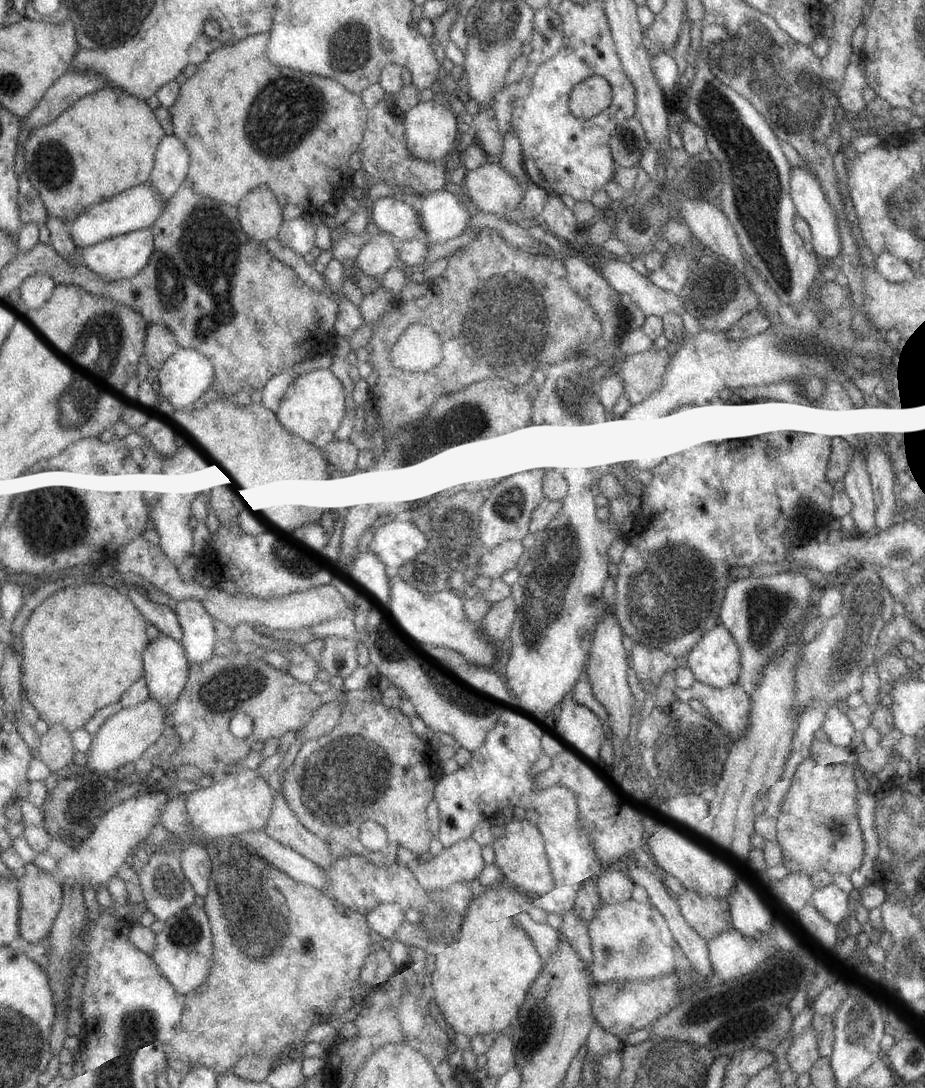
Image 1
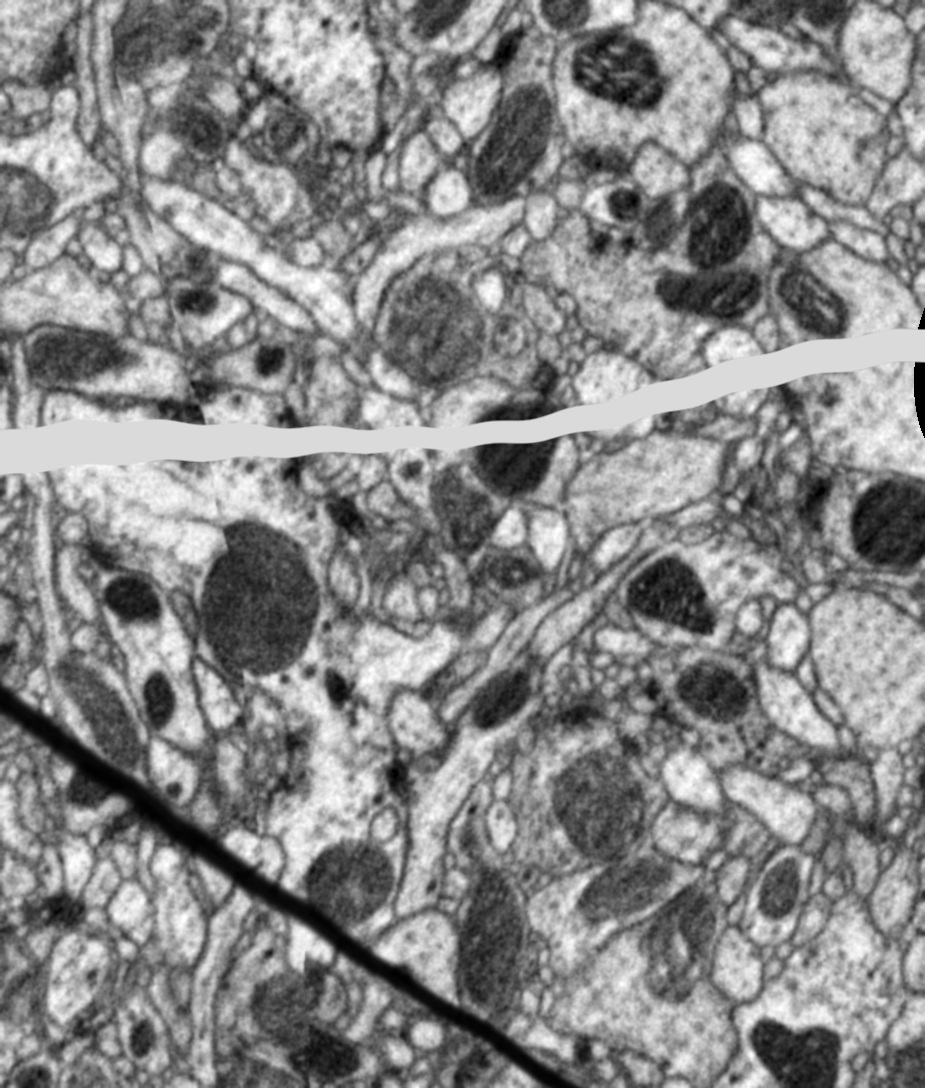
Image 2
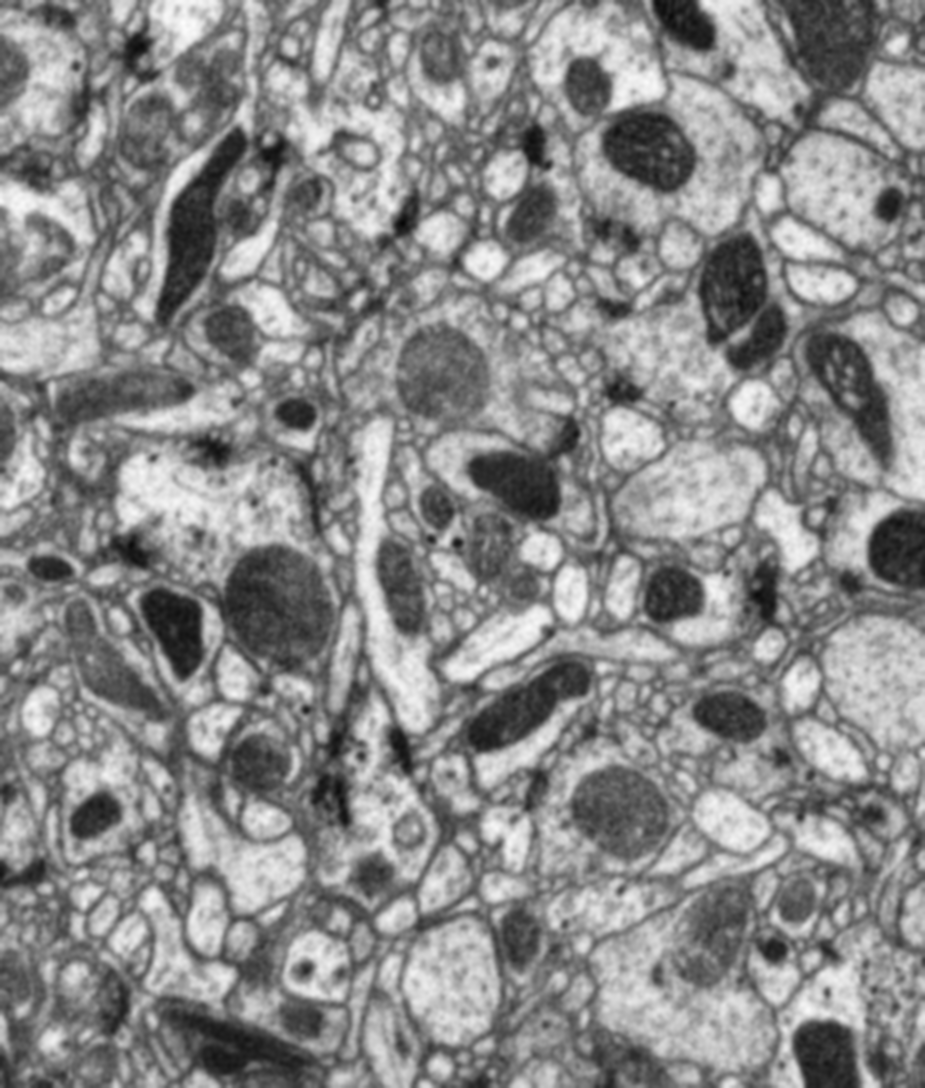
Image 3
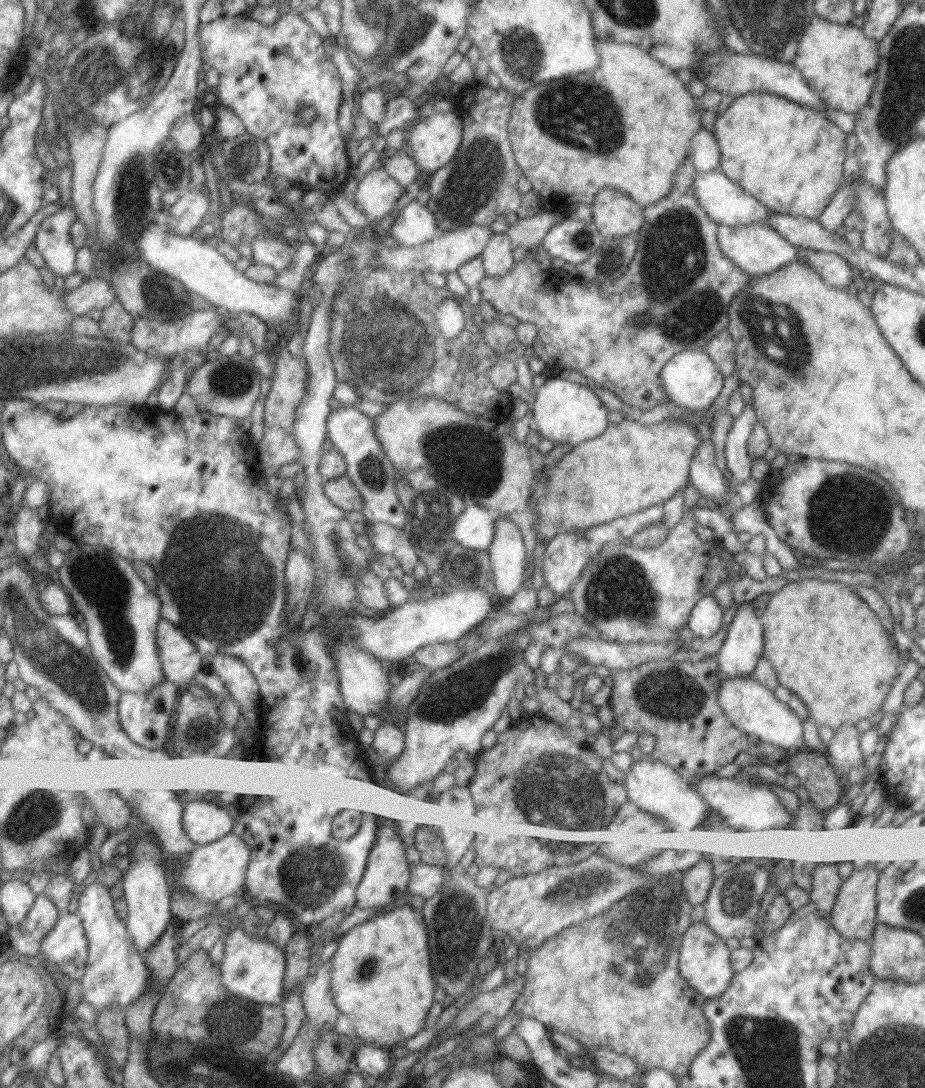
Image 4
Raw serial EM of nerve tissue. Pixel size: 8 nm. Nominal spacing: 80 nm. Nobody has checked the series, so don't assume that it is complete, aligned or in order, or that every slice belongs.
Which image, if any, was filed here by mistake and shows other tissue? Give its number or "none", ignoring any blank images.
none

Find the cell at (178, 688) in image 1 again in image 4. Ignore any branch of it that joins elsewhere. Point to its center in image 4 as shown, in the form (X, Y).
(743, 645)

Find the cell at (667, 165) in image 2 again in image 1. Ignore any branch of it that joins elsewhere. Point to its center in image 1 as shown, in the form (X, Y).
(260, 214)

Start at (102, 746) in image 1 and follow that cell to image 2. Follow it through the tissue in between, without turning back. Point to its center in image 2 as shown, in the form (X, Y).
(789, 706)

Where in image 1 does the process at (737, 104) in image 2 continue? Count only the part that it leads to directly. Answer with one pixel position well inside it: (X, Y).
(171, 162)

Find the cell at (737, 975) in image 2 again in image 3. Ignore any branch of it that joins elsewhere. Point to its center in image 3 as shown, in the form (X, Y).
(772, 964)

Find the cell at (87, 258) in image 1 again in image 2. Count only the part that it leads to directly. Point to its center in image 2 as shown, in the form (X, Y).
(789, 221)

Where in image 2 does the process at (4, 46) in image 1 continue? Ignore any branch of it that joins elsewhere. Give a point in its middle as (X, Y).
(875, 50)

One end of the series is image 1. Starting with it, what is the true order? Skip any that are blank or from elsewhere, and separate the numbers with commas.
1, 3, 4, 2

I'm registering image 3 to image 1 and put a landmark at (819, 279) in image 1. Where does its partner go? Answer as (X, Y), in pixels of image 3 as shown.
(128, 321)

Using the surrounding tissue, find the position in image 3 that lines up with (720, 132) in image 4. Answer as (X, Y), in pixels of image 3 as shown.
(782, 162)

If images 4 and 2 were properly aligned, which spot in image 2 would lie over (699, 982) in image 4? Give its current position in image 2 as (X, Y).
(734, 990)

